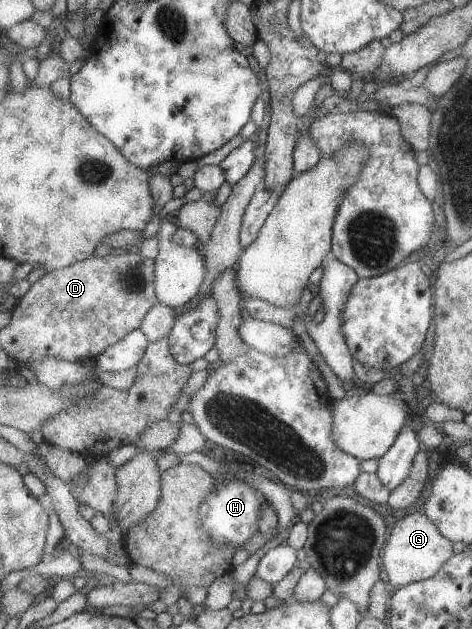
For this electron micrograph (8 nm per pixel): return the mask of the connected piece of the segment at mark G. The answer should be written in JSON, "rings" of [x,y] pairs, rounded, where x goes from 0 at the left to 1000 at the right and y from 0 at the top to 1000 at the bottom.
{"rings":[[[894,812],[852,824],[833,838],[820,866],[811,874],[814,921],[826,930],[828,936],[837,938],[873,927],[890,925],[892,922],[915,919],[936,905],[939,897],[964,882],[962,876],[958,876],[958,865],[960,862],[953,857],[936,852],[924,831],[915,830]]]}

